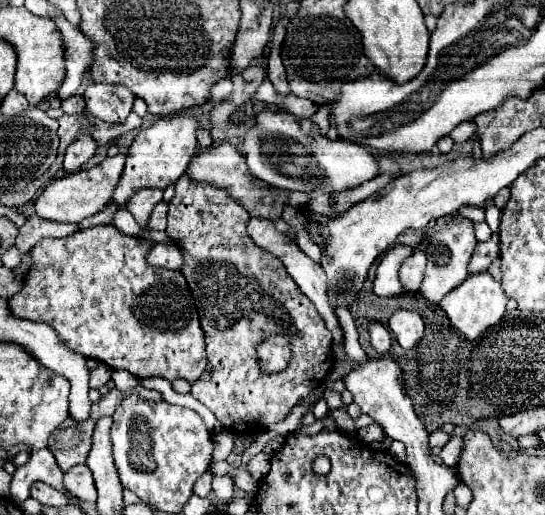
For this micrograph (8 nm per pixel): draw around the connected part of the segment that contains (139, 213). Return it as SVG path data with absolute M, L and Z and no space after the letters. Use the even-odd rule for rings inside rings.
M143 188L139 192L135 192L131 196L131 200L127 202L127 210L133 214L133 218L137 220L137 224L141 226L141 230L147 228L149 216L153 212L153 206L161 200L161 190L151 190L151 188Z

